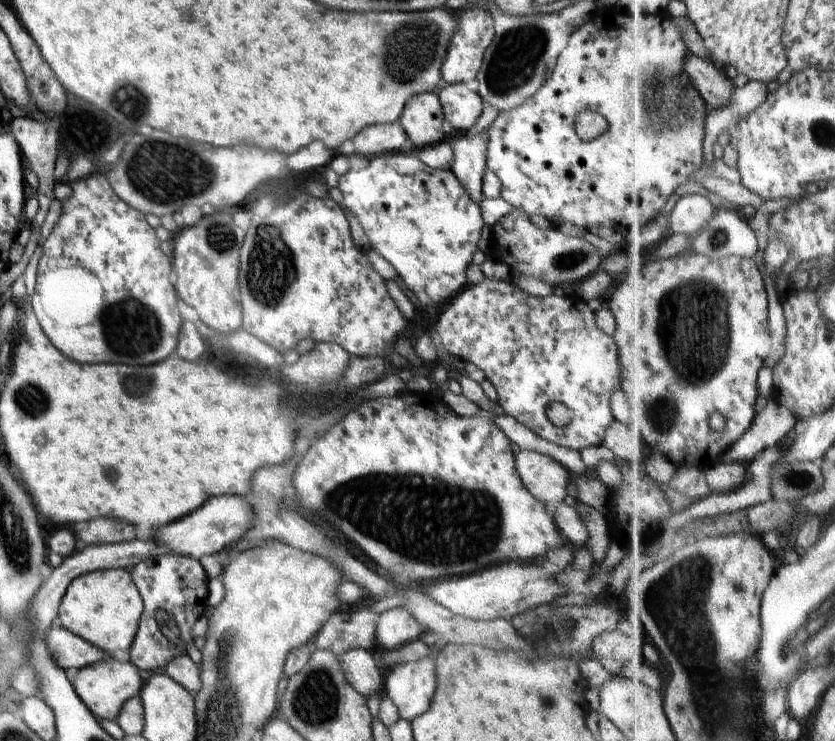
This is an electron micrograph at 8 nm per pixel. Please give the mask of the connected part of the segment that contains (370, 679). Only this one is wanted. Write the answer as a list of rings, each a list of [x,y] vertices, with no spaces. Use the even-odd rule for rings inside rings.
[[[352,649],[338,656],[347,681],[362,696],[383,694],[383,672],[376,667],[372,652]]]

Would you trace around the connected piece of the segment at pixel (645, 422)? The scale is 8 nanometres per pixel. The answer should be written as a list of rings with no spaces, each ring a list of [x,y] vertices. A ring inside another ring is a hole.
[[[690,250],[683,256],[675,256],[670,259],[660,260],[653,253],[647,263],[642,267],[634,267],[615,281],[613,288],[607,293],[604,304],[612,311],[616,321],[616,330],[611,336],[616,343],[618,362],[621,374],[621,390],[633,404],[635,415],[630,419],[627,426],[638,434],[642,429],[649,453],[660,452],[668,459],[682,467],[698,467],[706,471],[712,466],[723,462],[724,454],[730,452],[731,448],[755,426],[755,420],[759,416],[756,409],[758,398],[761,397],[759,387],[760,373],[764,368],[764,360],[772,352],[773,337],[771,336],[770,309],[771,302],[768,287],[762,272],[762,264],[759,258],[744,258],[733,256],[715,259],[708,255],[701,255],[696,250]],[[716,414],[724,415],[727,427],[723,431],[717,431],[712,423]]]

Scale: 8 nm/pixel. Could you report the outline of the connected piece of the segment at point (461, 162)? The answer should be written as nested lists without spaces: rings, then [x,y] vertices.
[[[487,130],[478,134],[454,133],[449,138],[454,153],[454,162],[449,168],[460,181],[469,199],[478,206],[485,198],[482,192],[486,168]]]

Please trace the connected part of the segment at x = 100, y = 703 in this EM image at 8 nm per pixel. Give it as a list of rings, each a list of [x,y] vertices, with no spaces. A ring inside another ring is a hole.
[[[108,657],[81,668],[76,680],[74,680],[73,687],[80,700],[94,716],[100,716],[104,720],[116,721],[123,704],[133,697],[138,697],[143,685],[144,682],[136,665],[133,665],[131,661],[120,662]]]

